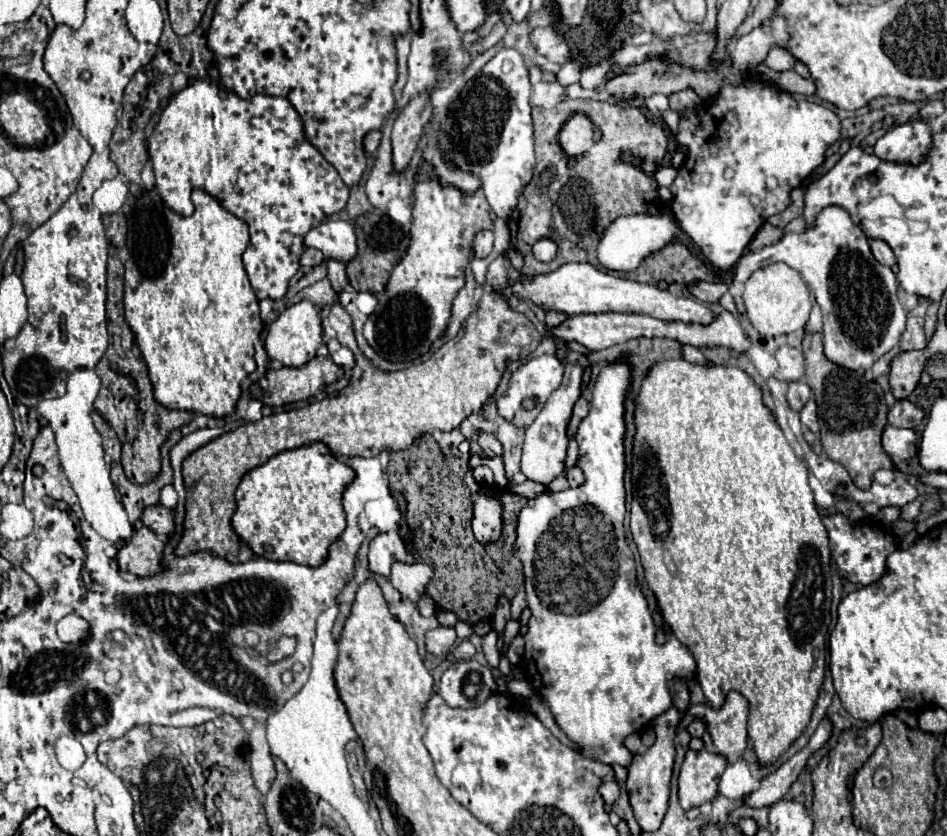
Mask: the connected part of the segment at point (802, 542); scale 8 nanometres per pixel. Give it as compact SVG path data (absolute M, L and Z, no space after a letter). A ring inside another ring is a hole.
M669 360L669 362L659 362L657 366L653 366L653 370L649 372L649 376L645 378L643 386L641 386L641 392L639 392L639 398L637 398L637 410L635 410L635 426L637 426L637 434L635 434L635 440L633 440L633 504L631 504L631 534L633 534L633 540L639 548L639 554L641 554L641 564L645 568L645 580L649 584L649 588L653 590L653 594L657 596L657 602L659 602L659 608L663 612L663 618L665 622L673 628L673 634L691 650L695 662L697 662L697 678L699 678L699 684L701 684L701 690L709 702L711 708L719 710L723 708L723 702L725 702L725 694L735 690L739 694L743 694L749 702L749 722L747 722L747 730L749 730L749 738L751 738L751 748L757 756L757 762L759 766L771 766L779 756L783 756L789 746L805 732L809 720L811 720L811 712L815 708L815 702L817 702L817 696L819 696L819 690L823 686L823 678L825 678L825 652L827 652L827 646L825 646L825 636L829 632L829 624L831 624L831 552L829 552L829 538L827 538L827 530L821 522L821 516L817 514L817 508L815 508L815 500L813 500L813 490L809 488L809 472L805 468L805 464L795 456L793 448L789 446L783 430L779 428L779 424L775 422L775 418L771 416L769 408L763 404L763 396L761 396L761 388L739 368L733 368L733 366L697 366L697 364L691 364L691 362L685 362L685 360Z

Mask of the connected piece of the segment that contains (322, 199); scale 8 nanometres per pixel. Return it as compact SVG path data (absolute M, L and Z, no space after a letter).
M197 80L171 96L169 104L159 112L159 122L149 136L149 156L155 172L155 188L167 208L181 216L191 216L193 202L189 190L199 188L249 226L251 244L243 254L243 264L257 300L279 300L285 296L289 280L299 270L305 234L319 226L323 218L343 210L349 198L349 188L339 180L335 168L307 142L299 112L287 98L279 96L257 94L243 100L233 92Z

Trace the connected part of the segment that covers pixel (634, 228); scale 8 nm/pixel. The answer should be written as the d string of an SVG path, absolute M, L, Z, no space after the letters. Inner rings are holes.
M661 210L659 214L631 214L631 216L619 216L615 218L607 230L603 232L603 238L597 246L597 258L607 270L617 272L633 272L639 268L639 264L649 258L651 254L663 250L665 246L673 244L677 240L677 224L673 216L667 210Z

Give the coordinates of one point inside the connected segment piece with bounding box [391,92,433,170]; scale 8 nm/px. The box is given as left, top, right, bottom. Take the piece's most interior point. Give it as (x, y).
(407, 129)

